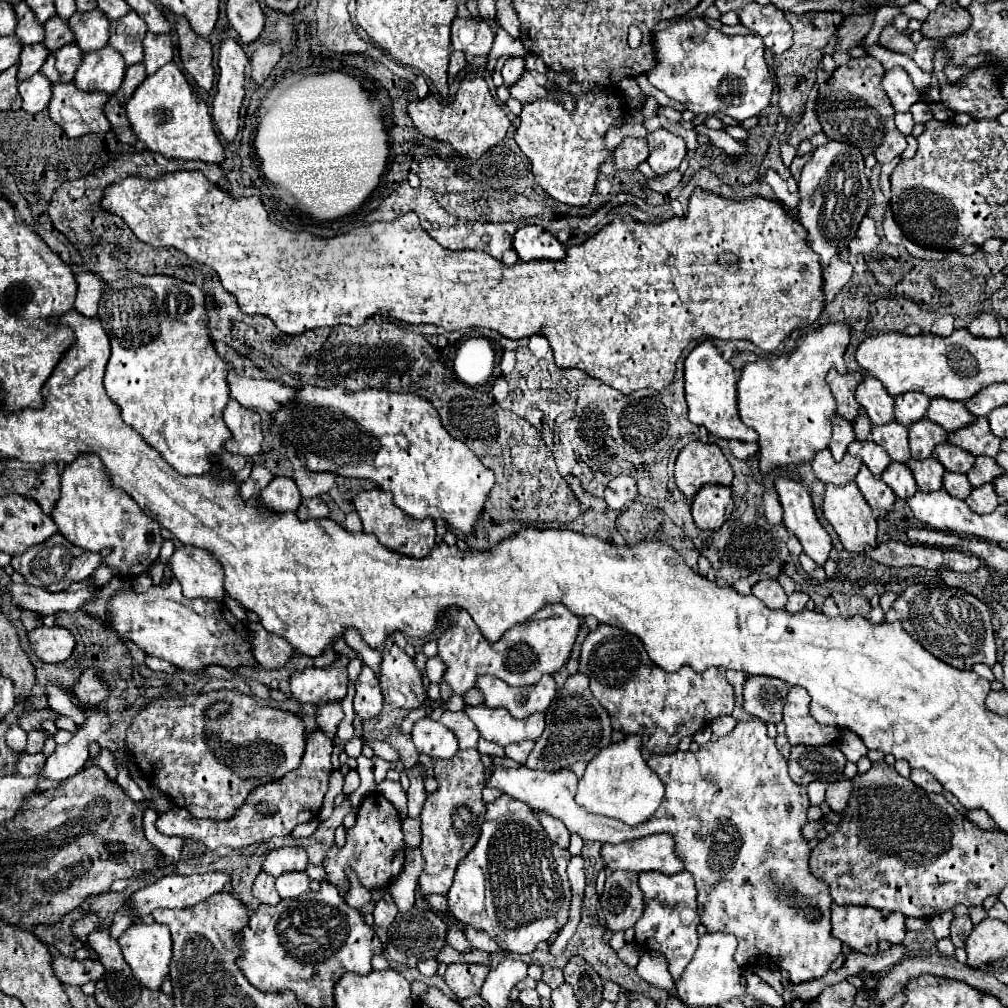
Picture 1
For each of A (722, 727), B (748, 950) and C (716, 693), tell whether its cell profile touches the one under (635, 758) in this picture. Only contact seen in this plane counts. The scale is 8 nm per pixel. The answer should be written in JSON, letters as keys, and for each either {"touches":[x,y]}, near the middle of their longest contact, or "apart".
{"A":"apart","B":{"touches":[615,818]},"C":{"touches":[641,744]}}

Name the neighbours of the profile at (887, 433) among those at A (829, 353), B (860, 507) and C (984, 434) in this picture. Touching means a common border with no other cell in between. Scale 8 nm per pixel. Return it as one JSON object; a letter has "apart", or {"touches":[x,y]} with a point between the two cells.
{"A":"apart","B":"apart","C":"apart"}

